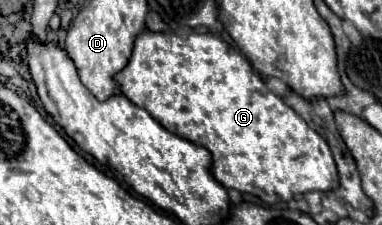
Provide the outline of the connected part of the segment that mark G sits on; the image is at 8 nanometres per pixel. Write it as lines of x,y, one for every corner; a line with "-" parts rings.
145,30
133,48
129,64
115,76
121,92
137,106
145,108
163,128
187,138
213,154
213,174
225,186
241,194
253,194
267,204
289,202
297,194
329,192
339,188
337,166
327,142
307,126
279,96
275,96
251,64
225,40
207,32
191,32
189,38
177,34
155,34

